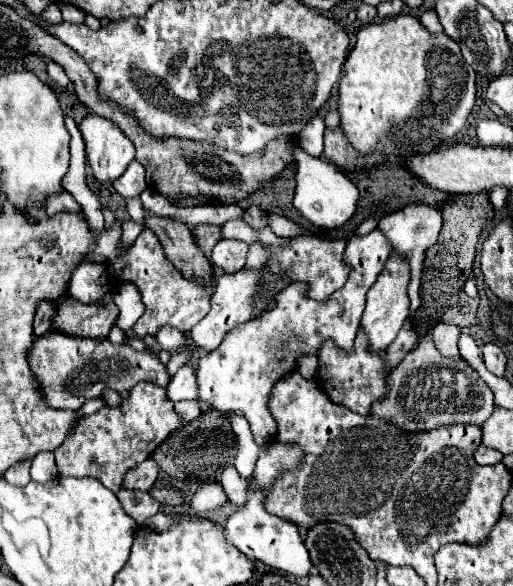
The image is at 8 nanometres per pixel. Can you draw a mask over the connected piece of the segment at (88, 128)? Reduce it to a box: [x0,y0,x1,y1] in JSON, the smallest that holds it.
[80,113,134,183]

